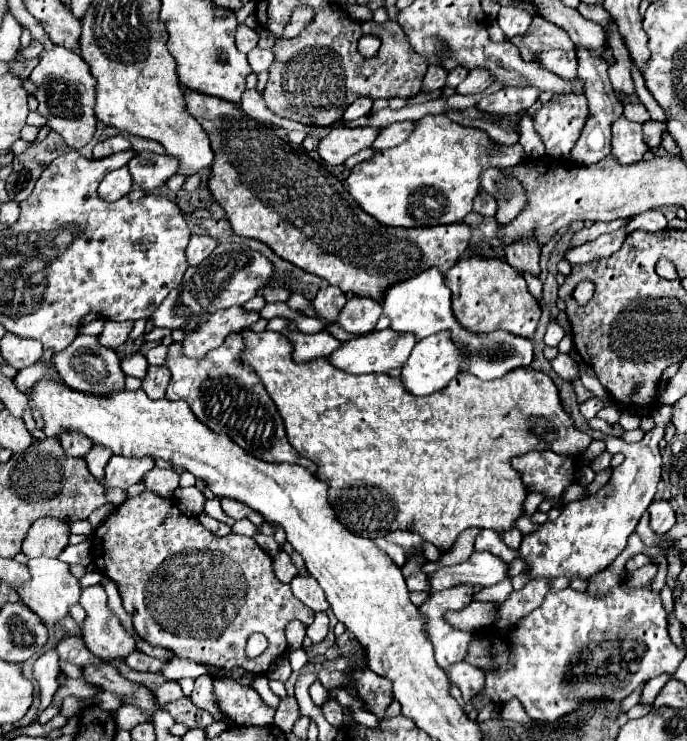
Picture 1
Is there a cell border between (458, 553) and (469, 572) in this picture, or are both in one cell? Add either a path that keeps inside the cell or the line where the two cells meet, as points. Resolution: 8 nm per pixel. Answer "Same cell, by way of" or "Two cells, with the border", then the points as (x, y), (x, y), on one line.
Two cells, with the border (429, 575), (439, 568), (456, 566), (457, 564), (467, 562), (475, 551)

